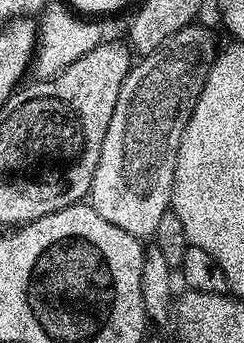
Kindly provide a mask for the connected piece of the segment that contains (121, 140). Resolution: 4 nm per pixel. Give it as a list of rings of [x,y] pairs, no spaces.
[[[192,25],[173,33],[173,37],[169,37],[169,41],[161,44],[153,54],[142,56],[132,66],[121,85],[117,109],[113,109],[113,121],[109,121],[109,133],[105,133],[105,145],[101,145],[101,157],[91,182],[89,202],[94,211],[109,221],[109,225],[117,225],[117,229],[125,229],[125,233],[136,237],[154,236],[157,221],[161,221],[170,208],[181,137],[201,97],[209,69],[215,63],[215,39],[209,28],[199,26]]]

